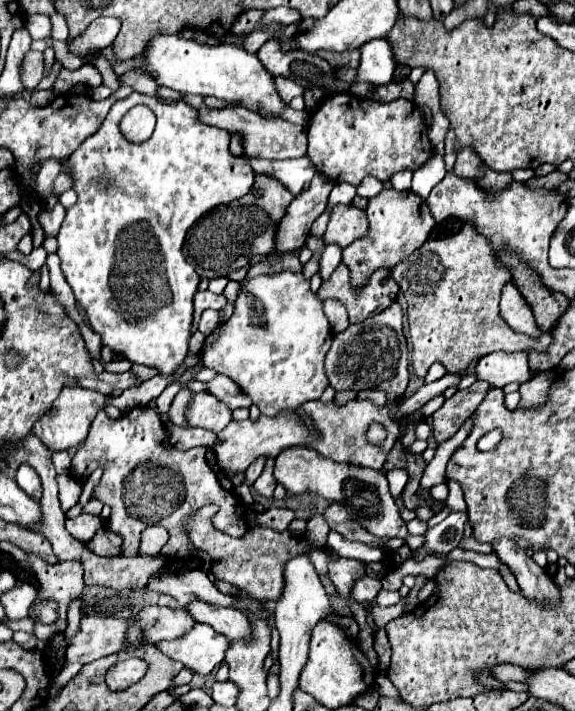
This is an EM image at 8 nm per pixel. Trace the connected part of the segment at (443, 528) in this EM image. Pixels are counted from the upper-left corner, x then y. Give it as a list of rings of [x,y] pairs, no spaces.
[[[454,511],[442,523],[432,527],[426,533],[426,545],[416,551],[414,559],[422,561],[430,553],[450,553],[452,549],[456,549],[464,535],[466,519],[468,519],[466,511]]]

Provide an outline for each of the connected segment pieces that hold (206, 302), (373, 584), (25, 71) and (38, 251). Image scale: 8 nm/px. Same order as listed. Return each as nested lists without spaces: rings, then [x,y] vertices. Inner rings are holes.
[[[196,293],[194,295],[194,321],[192,321],[192,333],[198,329],[198,321],[206,309],[220,311],[226,305],[224,295],[212,295],[212,293]]]
[[[360,577],[356,583],[354,583],[354,589],[352,589],[352,599],[356,599],[358,603],[372,603],[378,595],[378,591],[382,589],[382,583],[380,579],[372,579],[372,577]]]
[[[28,51],[22,63],[22,81],[26,85],[28,91],[32,91],[38,81],[42,79],[44,73],[44,61],[42,61],[42,53],[40,51]]]
[[[38,247],[34,248],[29,255],[19,255],[17,251],[11,251],[6,254],[2,254],[2,256],[11,260],[16,260],[26,265],[29,269],[36,271],[45,264],[47,252],[43,247]]]

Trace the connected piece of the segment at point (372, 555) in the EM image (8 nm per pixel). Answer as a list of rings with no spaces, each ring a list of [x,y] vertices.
[[[330,530],[327,546],[346,558],[361,560],[364,563],[382,561],[382,551],[360,542],[352,542],[344,539],[339,533]]]

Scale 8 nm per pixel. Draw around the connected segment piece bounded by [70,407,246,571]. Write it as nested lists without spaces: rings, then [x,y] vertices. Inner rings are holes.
[[[134,407],[128,413],[122,413],[120,419],[112,421],[106,411],[100,409],[86,441],[72,457],[70,471],[84,471],[82,479],[76,475],[76,481],[82,485],[98,465],[104,465],[104,477],[94,487],[92,495],[94,499],[110,505],[112,511],[107,527],[124,535],[124,557],[138,555],[140,533],[148,525],[162,525],[170,533],[168,543],[162,547],[162,555],[178,559],[196,555],[202,559],[202,569],[208,571],[210,559],[196,551],[188,541],[184,519],[210,503],[220,507],[212,517],[216,529],[232,537],[242,537],[242,519],[246,519],[246,511],[242,503],[220,485],[218,477],[206,461],[206,449],[194,447],[190,451],[178,451],[172,447],[166,427],[162,425],[156,411]]]

